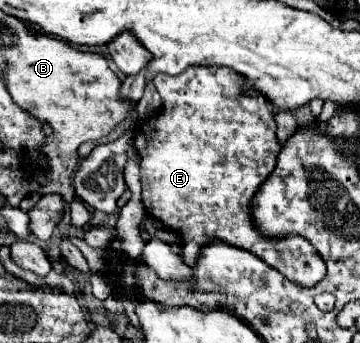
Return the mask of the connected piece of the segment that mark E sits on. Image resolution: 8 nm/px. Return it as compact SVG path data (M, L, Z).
M190 66L178 76L156 74L154 86L162 96L162 112L150 120L140 122L140 130L134 138L134 146L142 158L142 202L150 216L160 220L172 232L178 232L182 240L182 258L188 266L196 266L206 244L220 240L256 254L294 284L314 286L326 276L326 264L310 242L294 234L286 238L266 238L252 220L250 202L258 192L258 186L272 174L276 156L280 152L280 142L276 138L272 106L268 106L264 96L260 96L256 90L248 92L244 82L246 80L230 68Z

